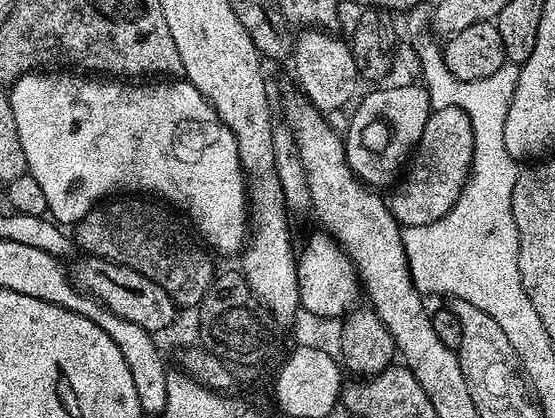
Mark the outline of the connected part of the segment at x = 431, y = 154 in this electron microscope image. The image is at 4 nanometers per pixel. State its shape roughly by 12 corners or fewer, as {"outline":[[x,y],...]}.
{"outline":[[432,111],[389,196],[403,228],[449,214],[471,175],[473,126]]}

